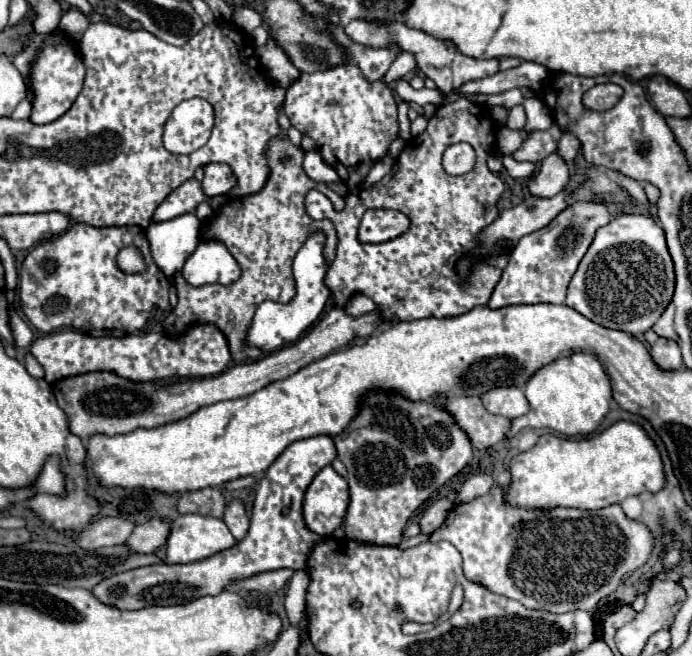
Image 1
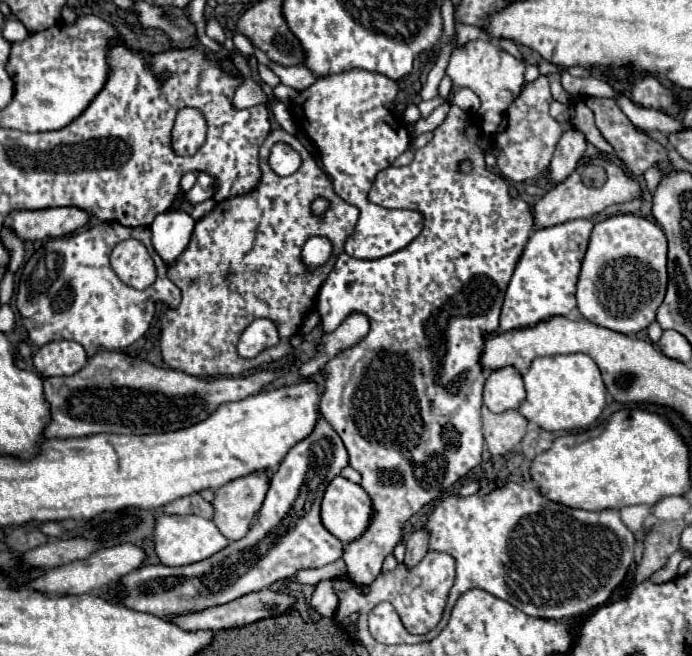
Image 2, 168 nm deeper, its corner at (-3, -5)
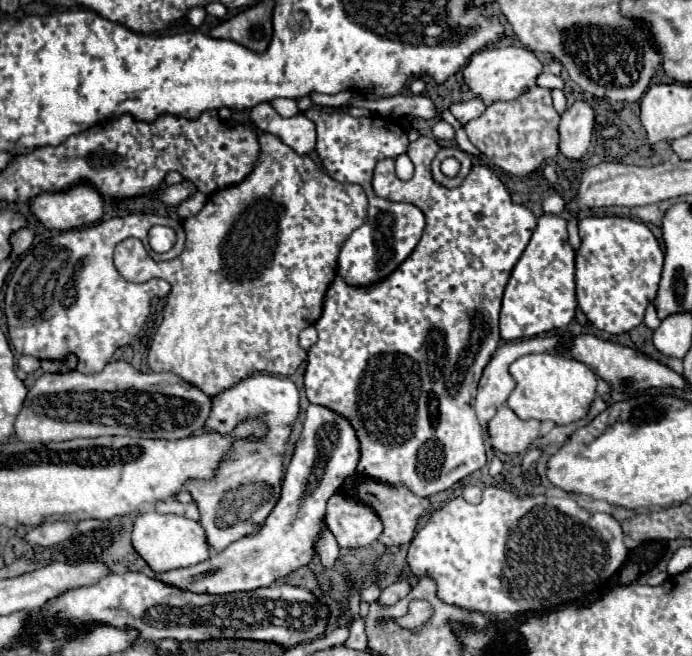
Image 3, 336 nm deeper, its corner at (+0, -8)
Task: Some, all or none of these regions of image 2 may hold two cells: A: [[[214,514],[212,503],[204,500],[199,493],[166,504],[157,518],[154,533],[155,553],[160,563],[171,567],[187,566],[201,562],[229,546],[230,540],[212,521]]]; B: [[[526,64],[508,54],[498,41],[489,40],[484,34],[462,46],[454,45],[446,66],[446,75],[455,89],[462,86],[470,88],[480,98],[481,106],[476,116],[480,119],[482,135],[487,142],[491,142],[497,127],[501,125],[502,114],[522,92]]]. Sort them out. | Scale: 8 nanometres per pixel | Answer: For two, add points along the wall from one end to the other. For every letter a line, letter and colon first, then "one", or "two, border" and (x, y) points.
A: two, border (161, 511), (167, 514), (195, 513), (211, 520)
B: one

